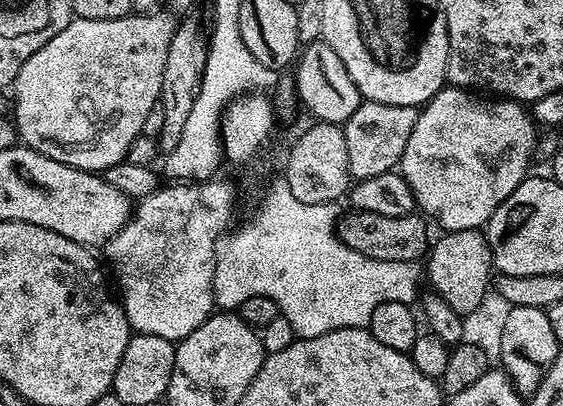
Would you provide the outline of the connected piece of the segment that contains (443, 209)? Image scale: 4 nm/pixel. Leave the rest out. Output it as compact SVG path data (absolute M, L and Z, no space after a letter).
M445 86L433 99L422 105L417 122L413 126L413 134L409 134L409 142L405 142L405 154L399 159L397 165L398 171L405 182L409 184L409 190L413 190L413 198L418 211L432 221L435 219L440 224L440 229L443 232L473 230L474 228L482 229L486 225L488 218L495 213L495 207L501 202L505 202L505 198L509 198L509 194L513 194L513 190L517 190L519 183L528 175L529 169L527 167L530 166L531 155L535 152L535 131L537 131L537 125L531 119L530 111L520 101L506 98L483 98L487 100L478 100L475 96L478 95L472 94L468 89Z

